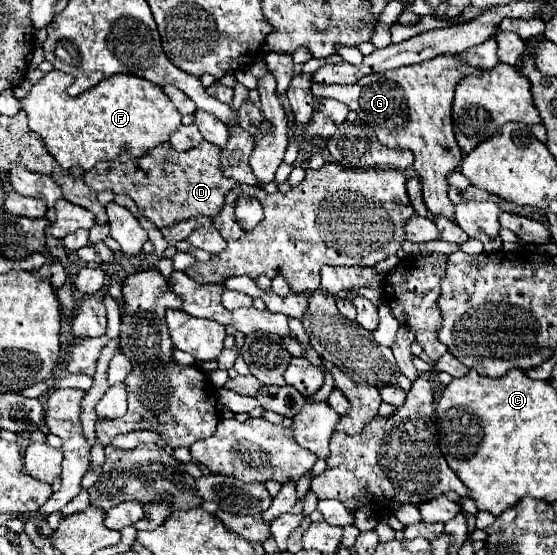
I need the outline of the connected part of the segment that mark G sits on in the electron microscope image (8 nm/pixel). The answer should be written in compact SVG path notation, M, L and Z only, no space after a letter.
M439 55L427 63L365 75L353 85L323 87L319 83L313 83L311 93L315 97L331 97L345 103L359 115L361 121L365 121L377 133L383 145L411 149L415 155L413 167L421 177L427 209L435 217L447 217L455 221L453 203L447 197L447 177L459 167L463 155L453 135L451 105L457 83L467 75L477 75L479 71L481 69L459 61L457 55Z

